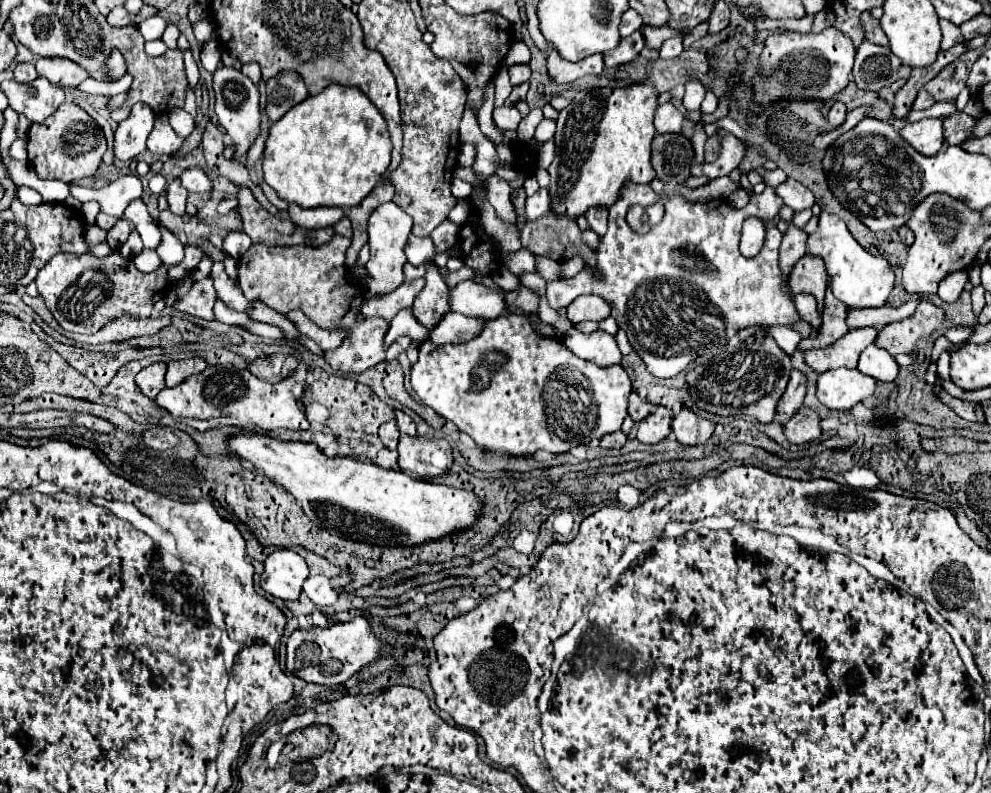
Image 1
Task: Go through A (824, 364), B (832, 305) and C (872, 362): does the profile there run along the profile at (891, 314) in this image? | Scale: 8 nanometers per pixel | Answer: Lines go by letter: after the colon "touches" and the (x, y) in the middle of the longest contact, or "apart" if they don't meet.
A: touches (864, 326)
B: touches (846, 319)
C: apart

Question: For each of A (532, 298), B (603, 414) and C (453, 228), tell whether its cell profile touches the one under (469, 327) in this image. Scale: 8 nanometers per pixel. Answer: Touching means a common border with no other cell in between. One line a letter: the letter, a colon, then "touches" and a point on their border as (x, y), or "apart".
A: apart
B: touches (453, 342)
C: apart

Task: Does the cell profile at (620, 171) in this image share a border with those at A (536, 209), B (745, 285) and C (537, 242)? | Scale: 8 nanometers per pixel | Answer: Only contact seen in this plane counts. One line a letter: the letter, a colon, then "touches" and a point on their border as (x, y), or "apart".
A: touches (550, 198)
B: touches (622, 187)
C: touches (563, 215)

